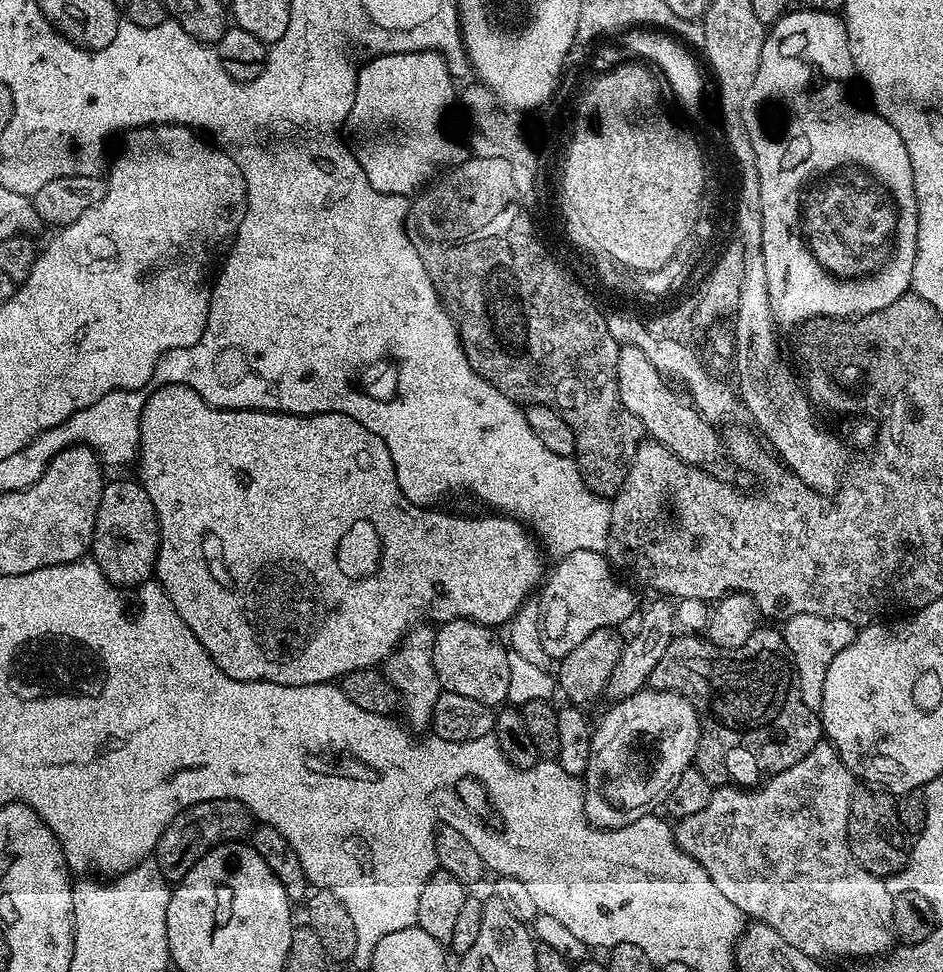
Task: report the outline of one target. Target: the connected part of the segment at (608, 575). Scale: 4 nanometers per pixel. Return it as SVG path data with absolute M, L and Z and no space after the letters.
M596 551L569 552L558 563L560 564L553 570L548 582L545 581L544 594L540 598L543 614L543 648L549 659L552 660L563 659L594 630L619 627L637 611L633 592L614 580L612 567L603 553Z

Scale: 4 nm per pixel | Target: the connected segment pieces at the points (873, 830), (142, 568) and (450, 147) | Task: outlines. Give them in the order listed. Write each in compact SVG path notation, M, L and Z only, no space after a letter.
M860 786L853 791L848 811L848 845L856 861L870 874L889 878L900 872L910 860L906 833L900 827L895 799L887 791L872 786Z
M139 479L112 480L100 493L96 521L90 545L91 559L96 561L105 578L121 590L135 589L153 579L156 556L160 552L160 523L150 494Z
M439 51L373 56L364 63L368 64L361 63L356 73L356 93L350 113L351 123L356 123L364 131L358 159L372 188L395 196L408 196L423 189L439 168L447 164L455 165L458 160L456 144L443 128L444 115L452 104L452 76L448 73L450 64Z

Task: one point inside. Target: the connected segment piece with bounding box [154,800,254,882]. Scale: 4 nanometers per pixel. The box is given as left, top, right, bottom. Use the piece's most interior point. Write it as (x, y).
(196, 830)

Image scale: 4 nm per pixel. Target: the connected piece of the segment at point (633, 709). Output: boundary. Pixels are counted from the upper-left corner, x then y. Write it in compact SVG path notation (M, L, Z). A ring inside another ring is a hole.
M643 690L636 692L630 697L617 699L612 706L613 708L608 712L608 716L612 721L610 721L609 724L599 725L597 723L595 725L592 733L592 754L594 762L585 770L582 777L582 783L584 785L584 819L587 820L593 828L599 828L601 830L630 826L634 822L638 822L638 818L653 815L653 813L657 811L656 807L658 807L659 804L661 807L662 801L670 794L670 790L674 790L674 786L678 786L678 778L682 778L682 774L686 774L686 770L693 767L702 731L700 727L700 716L696 712L696 707L693 706L686 697L680 696L677 692Z

